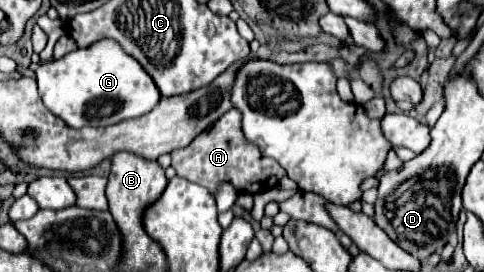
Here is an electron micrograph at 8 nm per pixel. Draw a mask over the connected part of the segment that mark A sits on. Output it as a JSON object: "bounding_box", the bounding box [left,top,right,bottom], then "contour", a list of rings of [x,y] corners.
{"bounding_box":[171,109,287,193],"contour":[[[229,109],[227,113],[223,113],[209,129],[205,129],[205,133],[199,133],[189,143],[189,147],[175,149],[171,153],[171,167],[177,171],[179,177],[203,185],[211,193],[221,181],[231,181],[241,193],[257,193],[275,187],[281,177],[287,175],[281,165],[277,165],[277,161],[263,157],[253,143],[245,141],[241,133],[241,113],[237,109]]]}

